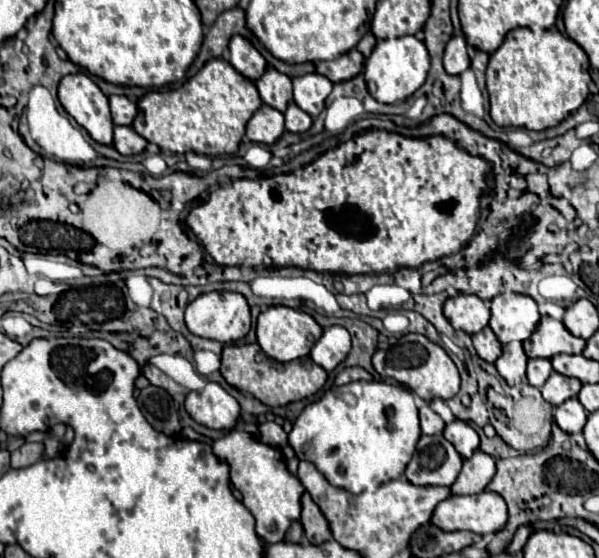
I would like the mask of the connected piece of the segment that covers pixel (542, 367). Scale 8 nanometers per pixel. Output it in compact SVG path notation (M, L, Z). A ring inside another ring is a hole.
M529 359L529 363L527 363L527 381L529 381L529 385L541 387L547 381L547 377L551 375L551 371L553 371L553 367L547 359Z

